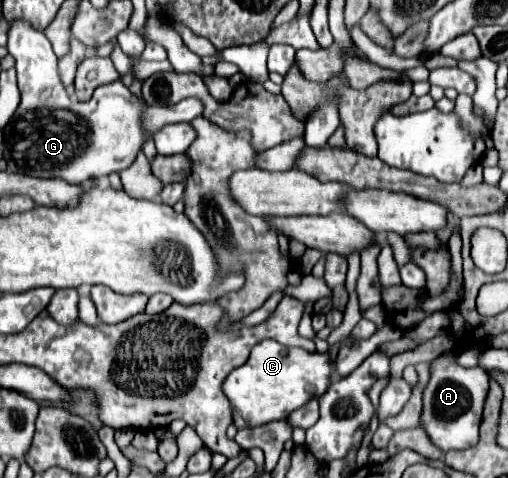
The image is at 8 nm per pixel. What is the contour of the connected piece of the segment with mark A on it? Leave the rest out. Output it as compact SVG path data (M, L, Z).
M444 352L430 362L430 380L424 390L422 428L430 440L442 450L466 450L478 442L478 426L484 400L488 394L490 376L480 366L464 368L456 362L456 352Z

